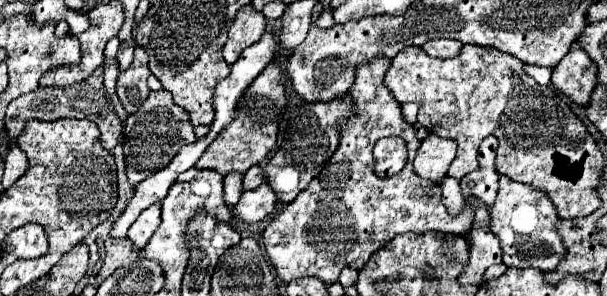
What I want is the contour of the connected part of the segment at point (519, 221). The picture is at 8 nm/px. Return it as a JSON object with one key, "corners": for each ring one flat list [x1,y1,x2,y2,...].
{"corners":[[500,175,498,183,500,187,496,201,492,205,490,227,492,233,500,239,502,263,518,269,524,267,536,267,540,271,556,269,558,261,566,255,566,249,562,249,562,241,556,231,560,217,556,215,552,201,540,189,532,189,528,185,510,181,506,175]]}

